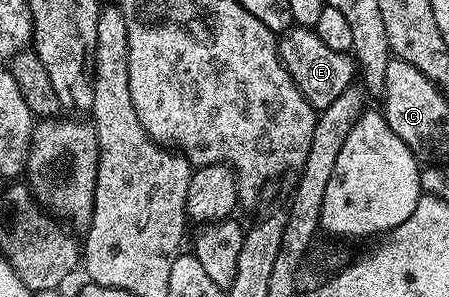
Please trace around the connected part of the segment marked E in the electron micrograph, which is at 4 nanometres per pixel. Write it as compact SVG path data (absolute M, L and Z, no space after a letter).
M292 26L278 37L279 57L285 70L293 78L295 85L305 94L305 98L317 110L332 104L347 88L352 87L357 76L357 64L348 53L329 50L314 30Z

